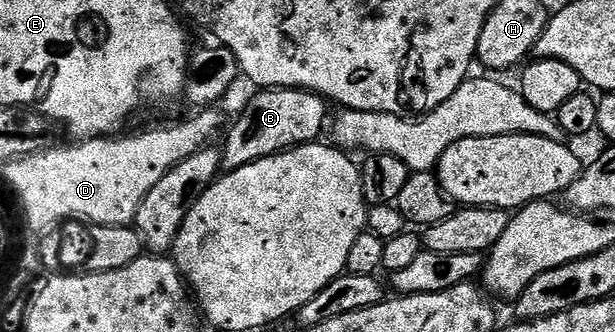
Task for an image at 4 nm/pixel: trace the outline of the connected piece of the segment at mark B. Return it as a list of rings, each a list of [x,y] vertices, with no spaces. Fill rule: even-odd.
[[[261,89],[245,105],[245,110],[237,117],[237,122],[228,126],[224,134],[225,145],[220,146],[221,167],[225,173],[233,173],[239,167],[247,167],[259,159],[273,157],[287,149],[295,149],[299,145],[316,142],[321,132],[326,132],[327,122],[330,120],[330,102],[317,93],[308,93],[306,89]]]

